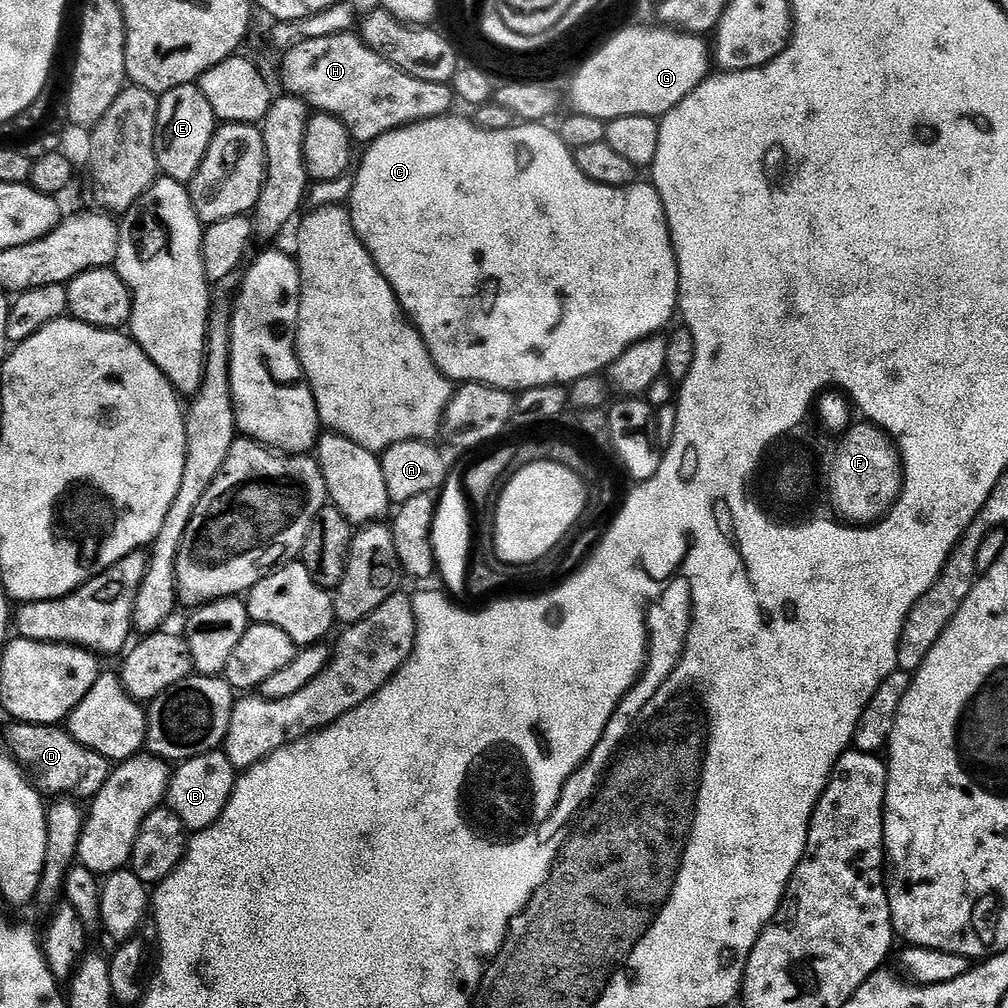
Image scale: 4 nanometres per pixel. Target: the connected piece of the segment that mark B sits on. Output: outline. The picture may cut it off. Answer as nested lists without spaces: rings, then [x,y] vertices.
[[[223,750],[198,754],[198,758],[179,761],[175,765],[168,781],[168,794],[166,797],[166,807],[174,810],[178,818],[182,818],[182,826],[188,829],[189,833],[195,834],[212,827],[212,823],[226,810],[226,806],[232,797],[232,791],[236,789],[238,779],[238,769],[230,762],[230,758]]]

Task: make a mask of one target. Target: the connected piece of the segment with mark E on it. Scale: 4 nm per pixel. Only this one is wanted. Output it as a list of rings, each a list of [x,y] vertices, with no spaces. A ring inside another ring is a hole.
[[[193,82],[183,84],[182,86],[174,86],[170,90],[159,93],[156,101],[156,133],[154,134],[154,142],[152,143],[152,149],[156,155],[156,168],[163,175],[170,178],[181,182],[191,182],[198,170],[198,166],[202,166],[202,158],[210,146],[212,136],[215,134],[217,127],[218,121],[214,110],[206,102],[199,83]]]

